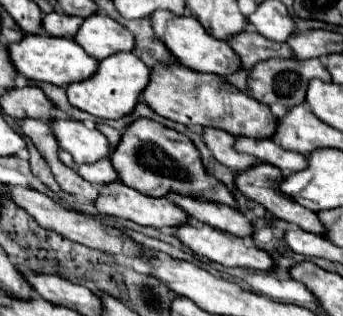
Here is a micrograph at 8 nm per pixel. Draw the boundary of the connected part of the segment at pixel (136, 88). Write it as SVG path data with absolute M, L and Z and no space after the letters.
M115 53L115 57L105 57L105 61L99 61L93 77L67 85L67 97L73 107L79 107L99 119L119 119L133 111L147 83L149 67L145 63L141 63L133 53Z

